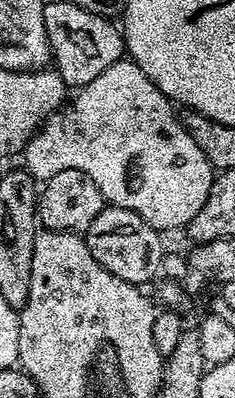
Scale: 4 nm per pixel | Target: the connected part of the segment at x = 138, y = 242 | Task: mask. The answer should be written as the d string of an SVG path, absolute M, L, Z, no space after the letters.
M107 205L91 223L84 237L94 260L115 277L142 286L152 279L162 262L161 233L138 214L124 207Z

